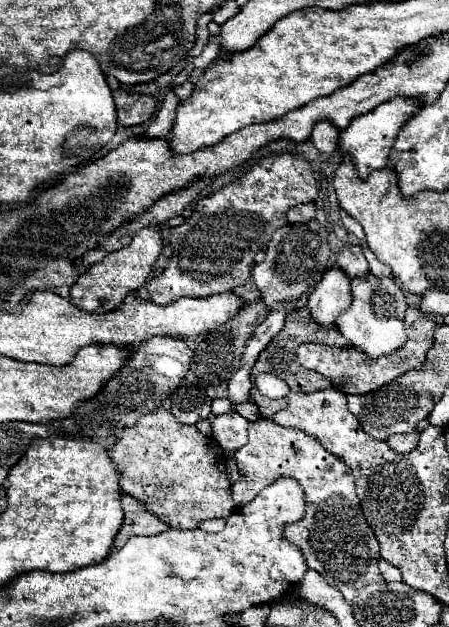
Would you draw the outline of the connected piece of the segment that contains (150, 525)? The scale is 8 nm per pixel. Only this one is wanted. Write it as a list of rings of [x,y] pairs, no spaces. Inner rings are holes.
[[[122,493],[122,509],[124,509],[124,523],[114,539],[114,549],[120,549],[128,537],[132,535],[158,535],[168,529],[168,525],[154,517],[138,499]]]

